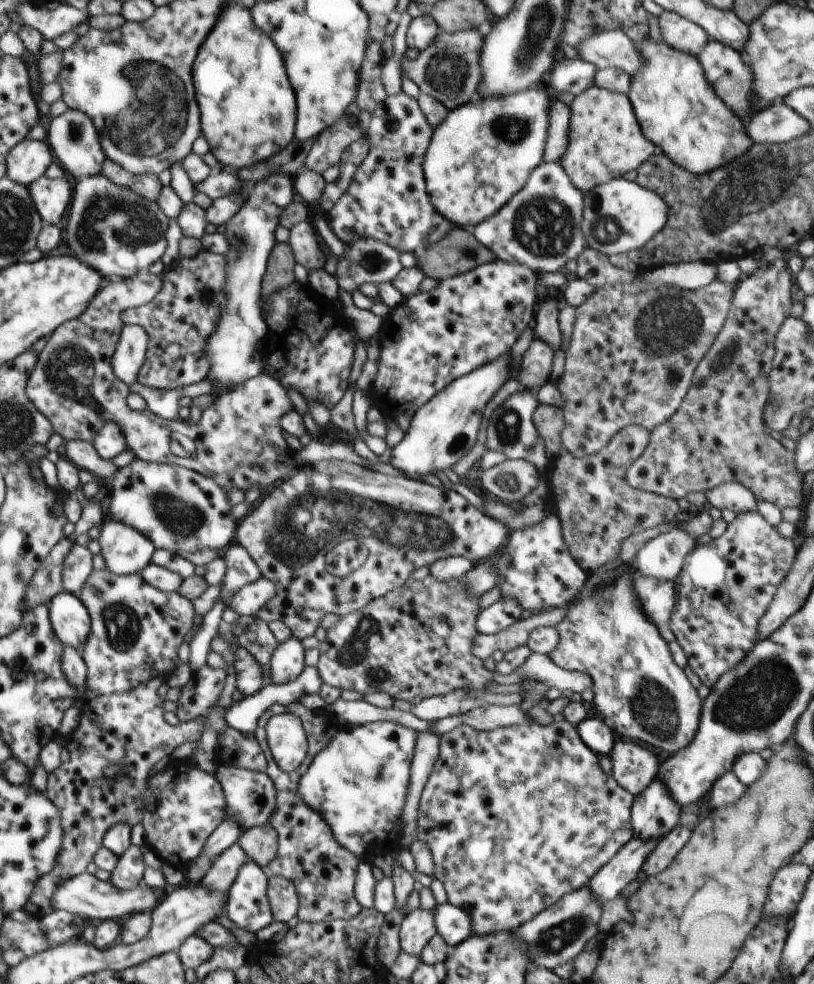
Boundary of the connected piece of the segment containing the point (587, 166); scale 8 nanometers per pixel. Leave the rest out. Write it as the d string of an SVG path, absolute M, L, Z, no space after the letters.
M594 84L575 95L570 106L569 145L560 163L572 184L584 193L595 186L619 179L630 170L637 170L658 151L655 144L644 136L628 95Z

